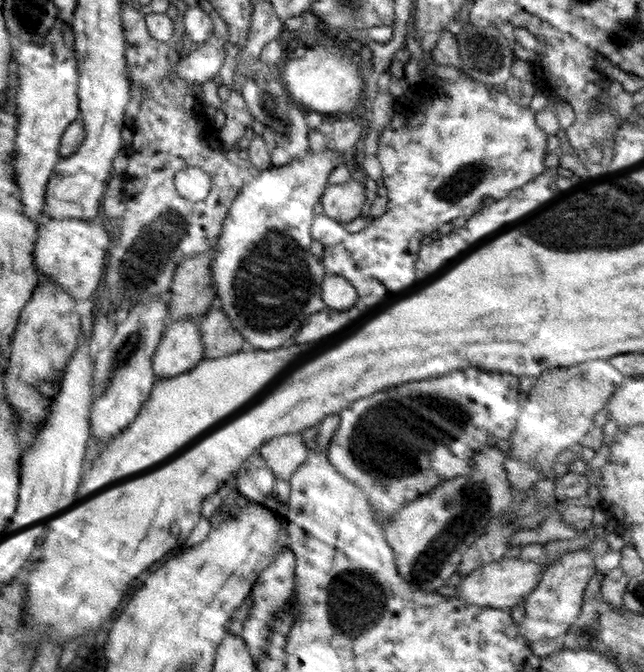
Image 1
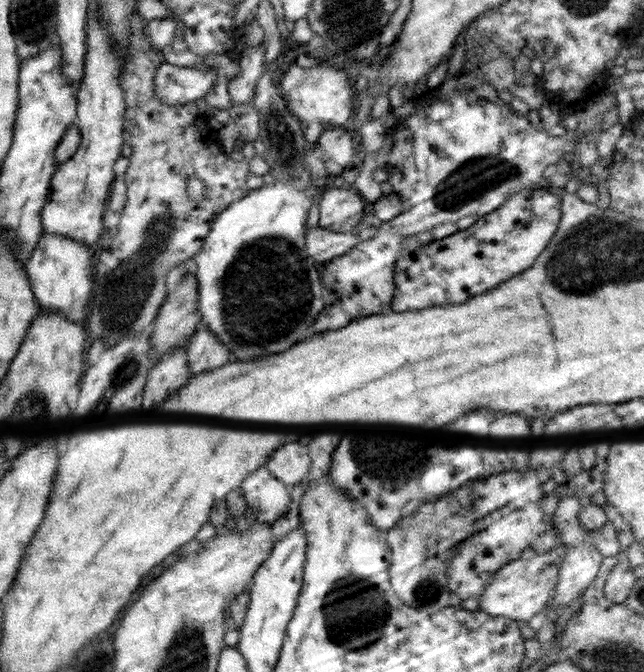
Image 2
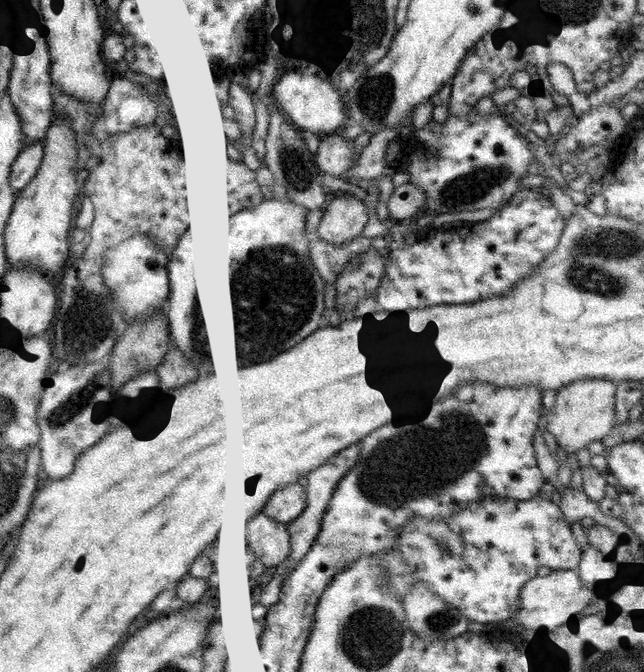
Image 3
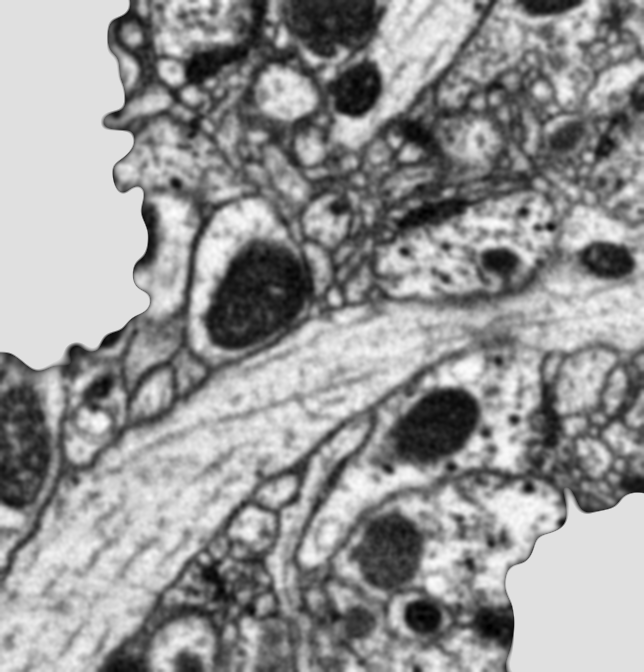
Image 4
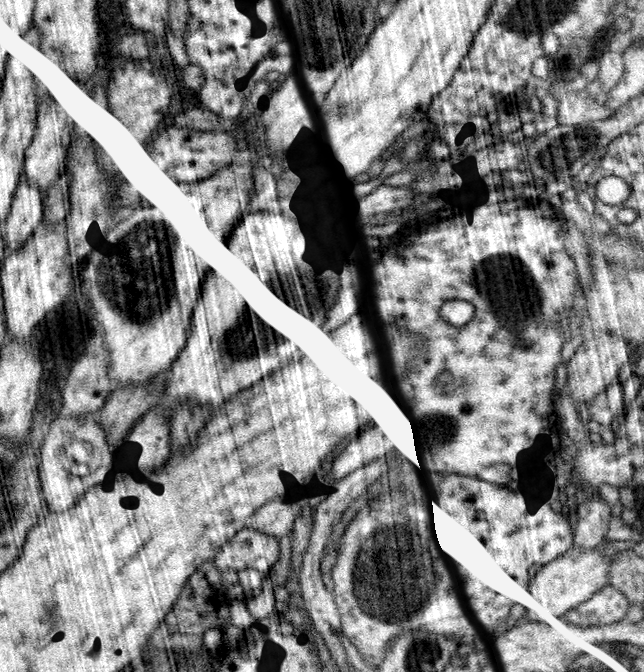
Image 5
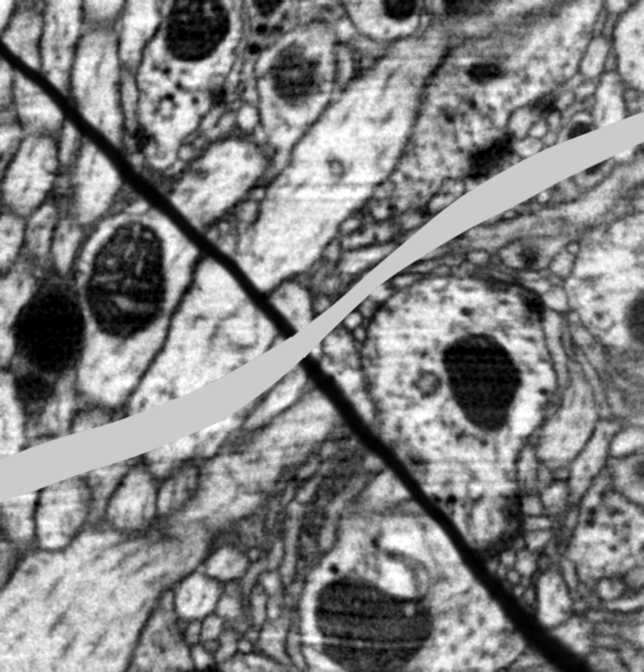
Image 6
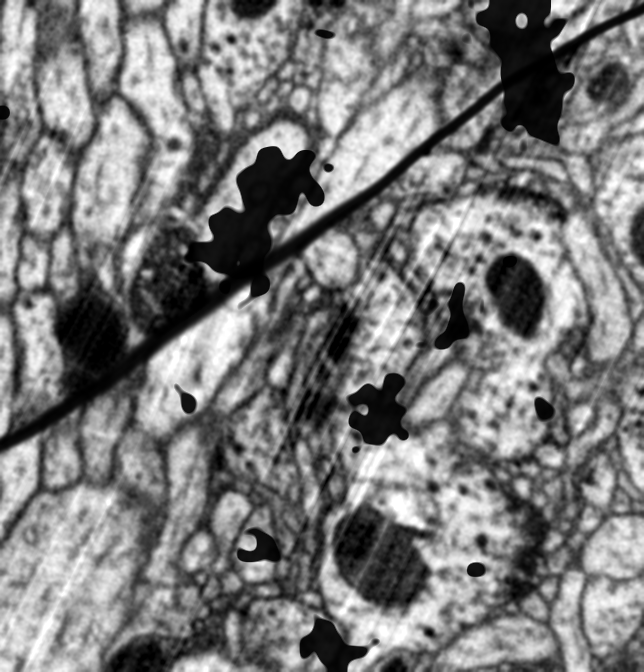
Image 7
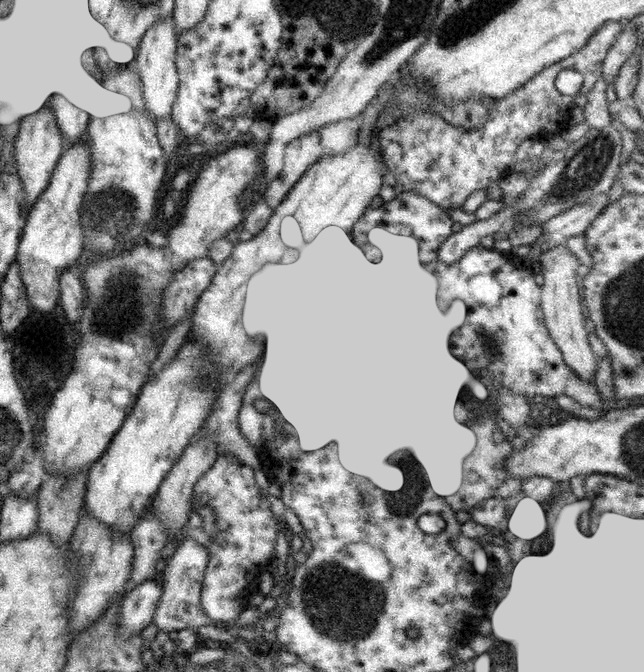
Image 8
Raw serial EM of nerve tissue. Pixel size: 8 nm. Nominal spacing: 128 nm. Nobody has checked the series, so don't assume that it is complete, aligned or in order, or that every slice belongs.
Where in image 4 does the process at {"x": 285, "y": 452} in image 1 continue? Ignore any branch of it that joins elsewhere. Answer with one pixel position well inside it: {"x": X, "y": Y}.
{"x": 279, "y": 491}

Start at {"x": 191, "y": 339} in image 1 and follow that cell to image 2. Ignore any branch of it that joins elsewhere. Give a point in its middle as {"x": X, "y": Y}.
{"x": 170, "y": 373}

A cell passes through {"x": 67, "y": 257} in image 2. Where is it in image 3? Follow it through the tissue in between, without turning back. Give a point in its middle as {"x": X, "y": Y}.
{"x": 27, "y": 300}

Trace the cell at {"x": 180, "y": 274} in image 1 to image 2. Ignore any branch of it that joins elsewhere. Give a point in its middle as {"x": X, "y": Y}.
{"x": 178, "y": 318}

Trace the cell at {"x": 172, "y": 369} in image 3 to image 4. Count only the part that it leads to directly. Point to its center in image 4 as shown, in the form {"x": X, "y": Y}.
{"x": 189, "y": 374}

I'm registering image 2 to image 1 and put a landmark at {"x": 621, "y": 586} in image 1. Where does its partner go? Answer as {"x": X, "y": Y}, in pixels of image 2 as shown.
{"x": 621, "y": 592}

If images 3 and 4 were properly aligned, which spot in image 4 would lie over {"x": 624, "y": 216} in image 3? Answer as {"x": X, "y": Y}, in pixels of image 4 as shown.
{"x": 616, "y": 195}

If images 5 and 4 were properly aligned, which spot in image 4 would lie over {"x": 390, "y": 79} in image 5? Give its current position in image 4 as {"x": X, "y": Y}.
{"x": 393, "y": 68}

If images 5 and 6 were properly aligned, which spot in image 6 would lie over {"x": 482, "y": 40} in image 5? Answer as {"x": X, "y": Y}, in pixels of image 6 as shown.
{"x": 453, "y": 87}

